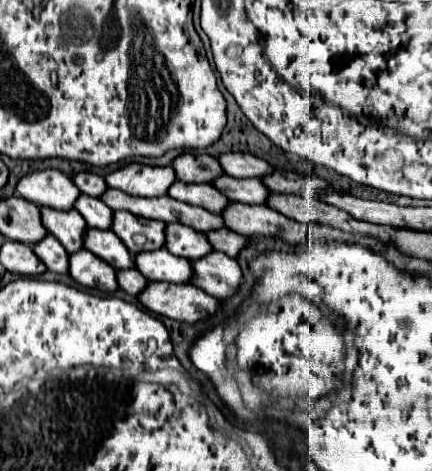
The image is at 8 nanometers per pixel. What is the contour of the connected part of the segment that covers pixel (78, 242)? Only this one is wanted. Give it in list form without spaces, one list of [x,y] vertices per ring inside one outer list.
[[[40,207],[40,219],[48,233],[52,233],[68,253],[82,249],[82,229],[86,229],[86,223],[82,221],[82,217],[78,217],[78,211]]]

